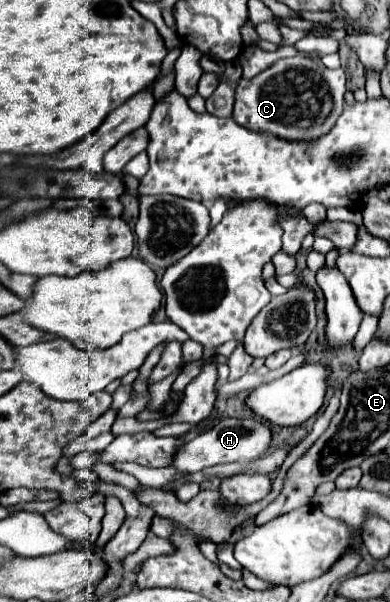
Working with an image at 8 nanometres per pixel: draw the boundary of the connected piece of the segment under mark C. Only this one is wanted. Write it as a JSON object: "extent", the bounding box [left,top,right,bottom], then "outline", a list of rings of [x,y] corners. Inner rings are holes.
{"extent":[232,58,346,140],"outline":[[[282,58],[254,78],[240,78],[234,88],[232,118],[250,128],[264,130],[288,140],[310,140],[330,132],[342,114],[346,74],[342,68],[328,70],[308,58]]]}

